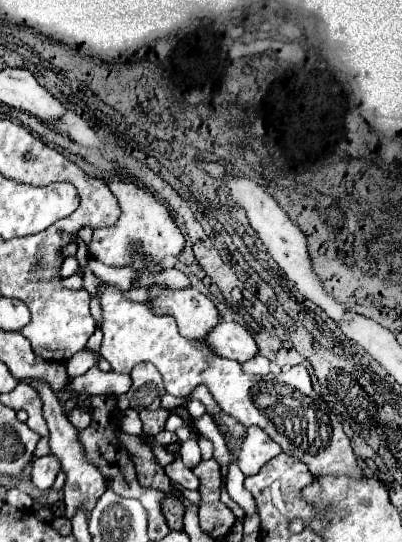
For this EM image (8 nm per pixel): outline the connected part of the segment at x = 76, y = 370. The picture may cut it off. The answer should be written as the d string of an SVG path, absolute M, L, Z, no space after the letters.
M89 348L79 350L73 358L69 358L69 360L65 362L65 366L67 366L67 370L69 370L69 376L75 378L75 376L85 374L89 368L97 366L97 360L99 360L99 358L101 358L99 352L93 352L93 350L89 350Z

